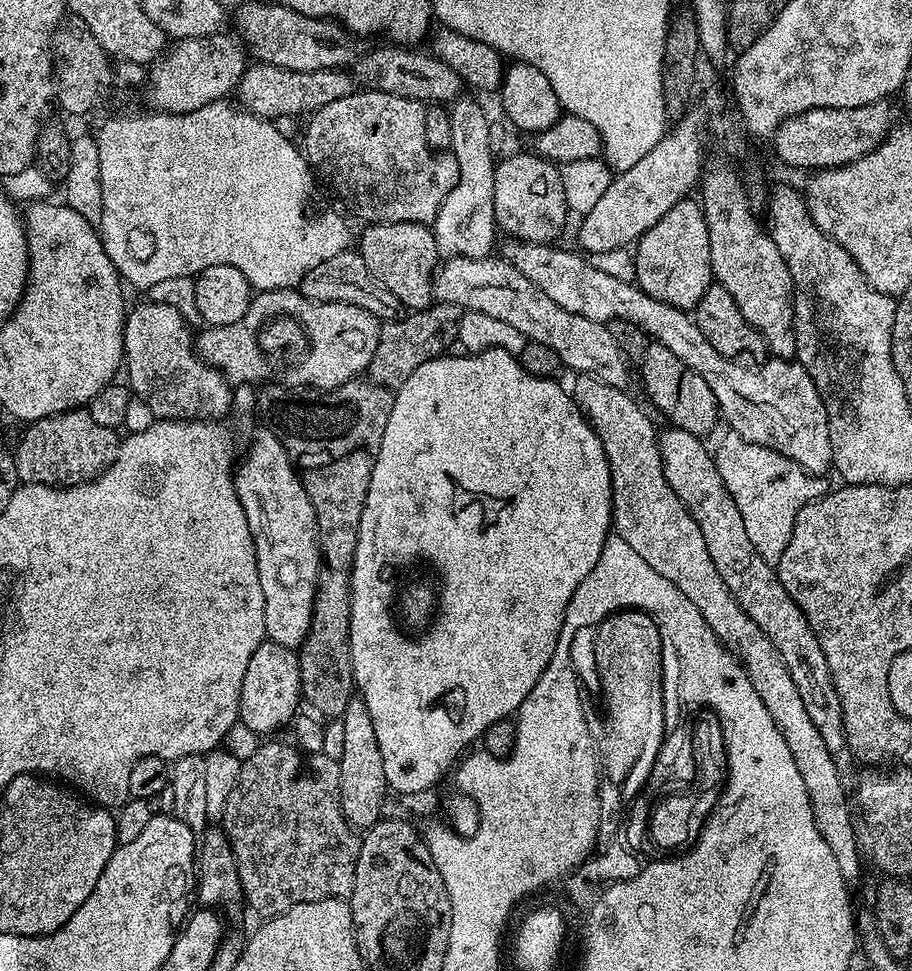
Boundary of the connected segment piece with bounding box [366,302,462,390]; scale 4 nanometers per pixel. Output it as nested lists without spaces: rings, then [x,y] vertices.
[[[433,302],[426,308],[401,315],[398,320],[381,323],[378,346],[366,369],[372,383],[395,390],[406,382],[406,378],[410,378],[410,374],[414,374],[414,370],[418,370],[418,366],[422,366],[422,362],[445,355],[451,349],[448,347],[457,343],[461,315],[462,310],[457,304]]]

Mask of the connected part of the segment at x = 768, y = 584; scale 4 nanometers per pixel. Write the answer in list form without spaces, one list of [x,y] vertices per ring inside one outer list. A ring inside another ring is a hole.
[[[668,426],[665,429],[659,433],[658,443],[670,490],[678,494],[694,522],[698,522],[702,542],[706,542],[706,550],[710,550],[710,562],[714,562],[714,570],[718,570],[722,582],[726,582],[726,590],[730,590],[738,606],[758,622],[758,630],[774,642],[774,650],[782,654],[782,662],[786,662],[786,670],[790,670],[790,678],[794,678],[794,686],[798,686],[798,694],[806,705],[806,714],[810,714],[810,722],[814,722],[818,734],[822,734],[822,742],[826,742],[834,766],[838,766],[841,776],[851,777],[854,757],[842,722],[842,704],[826,654],[822,654],[822,646],[806,614],[802,614],[794,598],[786,594],[786,586],[782,586],[775,567],[767,564],[762,554],[754,550],[754,542],[746,535],[742,514],[738,514],[738,506],[734,506],[734,498],[730,498],[722,482],[722,474],[718,474],[716,457],[704,445],[705,441],[681,428]]]

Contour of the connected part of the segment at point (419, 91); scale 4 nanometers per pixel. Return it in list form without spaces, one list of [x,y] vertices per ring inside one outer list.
[[[408,46],[388,47],[392,48],[376,48],[373,52],[366,53],[365,56],[364,53],[357,55],[356,59],[352,61],[350,72],[357,85],[368,90],[398,94],[402,98],[410,98],[421,102],[455,102],[461,99],[463,92],[460,91],[465,91],[466,88],[464,81],[458,74],[454,74],[454,70],[450,70],[450,66],[446,66],[446,62],[442,62],[438,57],[432,55],[431,51],[416,52],[420,50],[413,50]]]

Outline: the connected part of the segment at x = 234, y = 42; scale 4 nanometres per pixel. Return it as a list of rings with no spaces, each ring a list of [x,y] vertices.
[[[219,32],[215,36],[177,40],[157,56],[147,69],[149,109],[157,112],[189,112],[227,97],[228,92],[239,85],[241,74],[248,65],[248,54],[239,39],[224,35]]]

